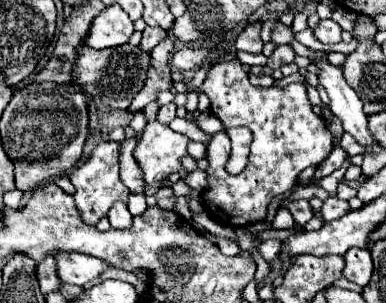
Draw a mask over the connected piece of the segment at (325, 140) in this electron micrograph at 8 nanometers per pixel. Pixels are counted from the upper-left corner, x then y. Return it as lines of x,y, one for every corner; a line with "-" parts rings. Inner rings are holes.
234,58
214,64
198,90
208,94
210,112
216,114
224,126
208,144
208,190
202,192
202,202
216,220
230,224
232,228
240,228
250,222
264,222
270,202
276,196
290,192
304,168
320,166
334,150
332,132
312,110
304,84
290,84
286,88
256,88
248,82
248,74
-
234,126
250,128
254,138
248,164
238,176
232,176
226,170
230,158
228,128

